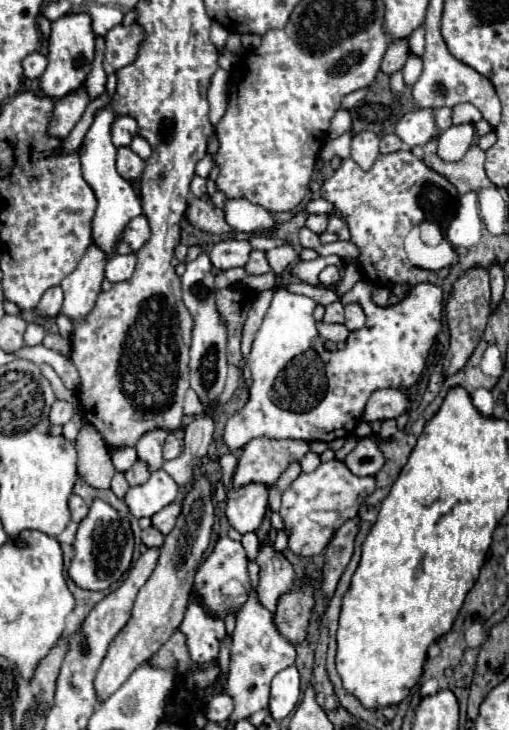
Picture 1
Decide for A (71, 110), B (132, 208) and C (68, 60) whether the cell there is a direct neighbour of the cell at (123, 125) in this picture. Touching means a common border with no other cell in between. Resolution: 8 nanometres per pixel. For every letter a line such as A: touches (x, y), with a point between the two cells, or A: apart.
A: apart
B: touches (111, 133)
C: apart

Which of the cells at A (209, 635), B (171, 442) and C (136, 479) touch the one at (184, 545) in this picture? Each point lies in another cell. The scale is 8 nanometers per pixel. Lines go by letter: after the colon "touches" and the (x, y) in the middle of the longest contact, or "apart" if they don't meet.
A: touches (184, 611)
B: apart
C: apart

